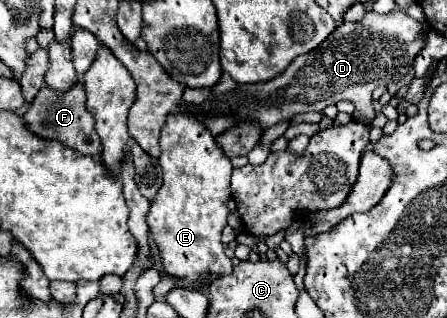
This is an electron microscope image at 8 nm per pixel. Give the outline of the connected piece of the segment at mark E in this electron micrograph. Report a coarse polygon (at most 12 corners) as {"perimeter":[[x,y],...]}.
{"perimeter":[[181,111],[161,131],[145,215],[167,275],[233,273],[233,165]]}

